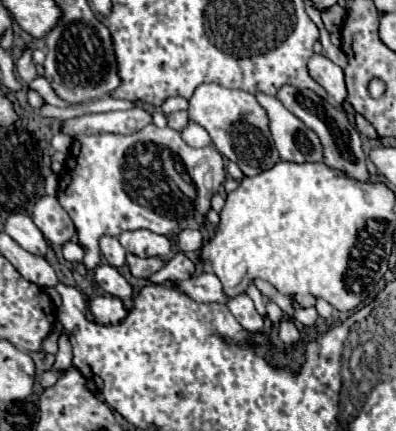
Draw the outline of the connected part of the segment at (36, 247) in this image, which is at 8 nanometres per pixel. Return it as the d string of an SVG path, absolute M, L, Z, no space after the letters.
M23 213L9 215L5 223L5 233L13 237L25 251L39 255L39 257L47 257L49 243L45 241L43 233L39 231L39 227L33 223L29 215L23 215Z

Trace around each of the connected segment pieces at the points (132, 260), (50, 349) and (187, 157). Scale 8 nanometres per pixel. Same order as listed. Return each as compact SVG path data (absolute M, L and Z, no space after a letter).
M131 253L127 255L127 267L129 267L129 271L131 271L133 277L149 277L155 271L159 271L163 265L165 265L165 261L159 259L159 257L141 259L141 257L135 257Z
M55 323L55 329L51 331L51 335L43 341L43 349L45 349L45 353L57 353L57 339L59 339L59 333L61 333L61 325L59 323Z
M149 123L145 125L145 129L131 135L77 135L57 177L57 201L75 223L79 245L85 249L83 265L85 269L95 269L99 265L97 243L103 235L117 237L123 231L149 229L153 233L169 237L177 235L183 229L201 229L207 211L211 209L211 197L215 195L217 187L225 181L225 161L215 147L209 145L203 149L193 149L181 139L179 131L171 127L159 129L155 127L155 123Z

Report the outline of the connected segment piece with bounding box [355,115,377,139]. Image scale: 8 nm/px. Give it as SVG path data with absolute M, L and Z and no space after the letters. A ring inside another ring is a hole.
M357 115L357 117L355 117L355 123L357 123L359 133L363 133L367 139L377 139L377 133L375 133L375 129L371 127L371 123L369 123L367 119L363 119L361 115Z

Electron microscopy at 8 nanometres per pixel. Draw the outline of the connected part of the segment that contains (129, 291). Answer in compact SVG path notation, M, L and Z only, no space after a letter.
M101 263L101 265L95 269L95 281L99 283L99 287L101 287L105 293L121 299L121 303L123 303L123 307L125 307L127 311L133 307L135 289L133 289L131 283L127 283L127 281L121 277L121 273L119 273L115 267L111 267L111 265L107 265L107 263Z

